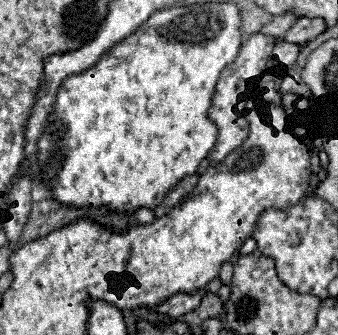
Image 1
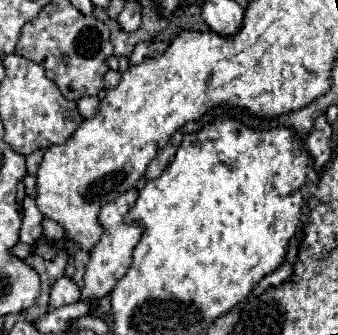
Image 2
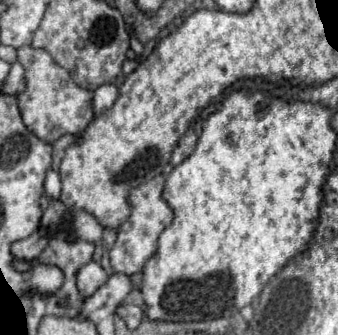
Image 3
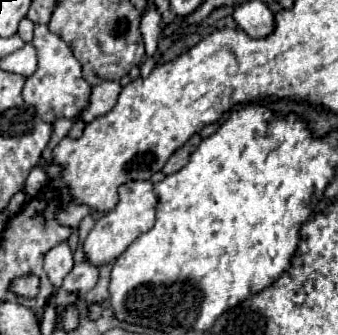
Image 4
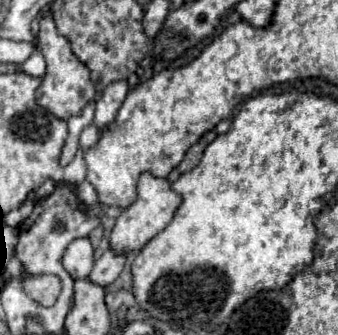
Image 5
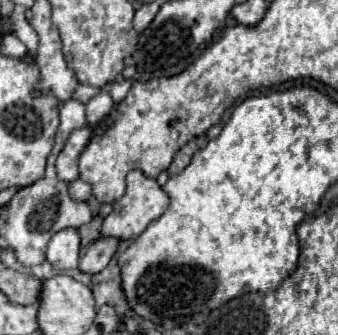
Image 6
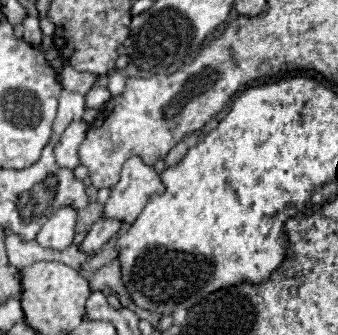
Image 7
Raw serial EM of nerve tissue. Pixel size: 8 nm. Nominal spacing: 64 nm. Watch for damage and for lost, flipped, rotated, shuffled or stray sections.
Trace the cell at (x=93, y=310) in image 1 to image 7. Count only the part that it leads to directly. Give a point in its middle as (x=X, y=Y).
(x=255, y=3)

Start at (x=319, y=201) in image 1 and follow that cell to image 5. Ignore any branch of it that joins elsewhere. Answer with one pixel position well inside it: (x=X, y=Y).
(x=67, y=88)

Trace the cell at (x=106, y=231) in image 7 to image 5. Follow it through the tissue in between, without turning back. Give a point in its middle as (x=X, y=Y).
(x=108, y=268)

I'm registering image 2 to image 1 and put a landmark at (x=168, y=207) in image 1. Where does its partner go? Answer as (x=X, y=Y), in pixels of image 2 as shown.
(x=171, y=143)

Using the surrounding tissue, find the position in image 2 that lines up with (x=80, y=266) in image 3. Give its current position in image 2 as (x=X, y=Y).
(x=54, y=275)

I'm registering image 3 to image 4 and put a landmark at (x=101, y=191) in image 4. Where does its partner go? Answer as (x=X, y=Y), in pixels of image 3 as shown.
(x=118, y=193)

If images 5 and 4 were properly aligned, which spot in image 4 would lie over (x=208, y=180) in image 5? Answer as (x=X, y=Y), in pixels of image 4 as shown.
(x=194, y=184)

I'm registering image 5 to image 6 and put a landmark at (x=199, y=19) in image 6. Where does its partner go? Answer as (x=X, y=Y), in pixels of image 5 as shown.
(x=205, y=15)

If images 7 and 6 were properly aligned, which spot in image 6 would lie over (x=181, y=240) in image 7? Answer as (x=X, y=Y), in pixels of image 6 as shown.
(x=189, y=248)

